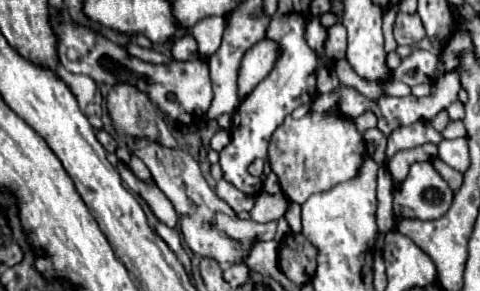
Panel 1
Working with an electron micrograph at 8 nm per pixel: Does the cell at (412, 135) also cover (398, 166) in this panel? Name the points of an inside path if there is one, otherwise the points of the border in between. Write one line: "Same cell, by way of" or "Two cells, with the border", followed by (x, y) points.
Two cells, with the border (385, 162), (388, 162), (397, 152), (400, 152), (401, 150), (408, 150), (409, 148), (416, 148), (417, 146), (424, 146), (428, 143), (438, 145)

